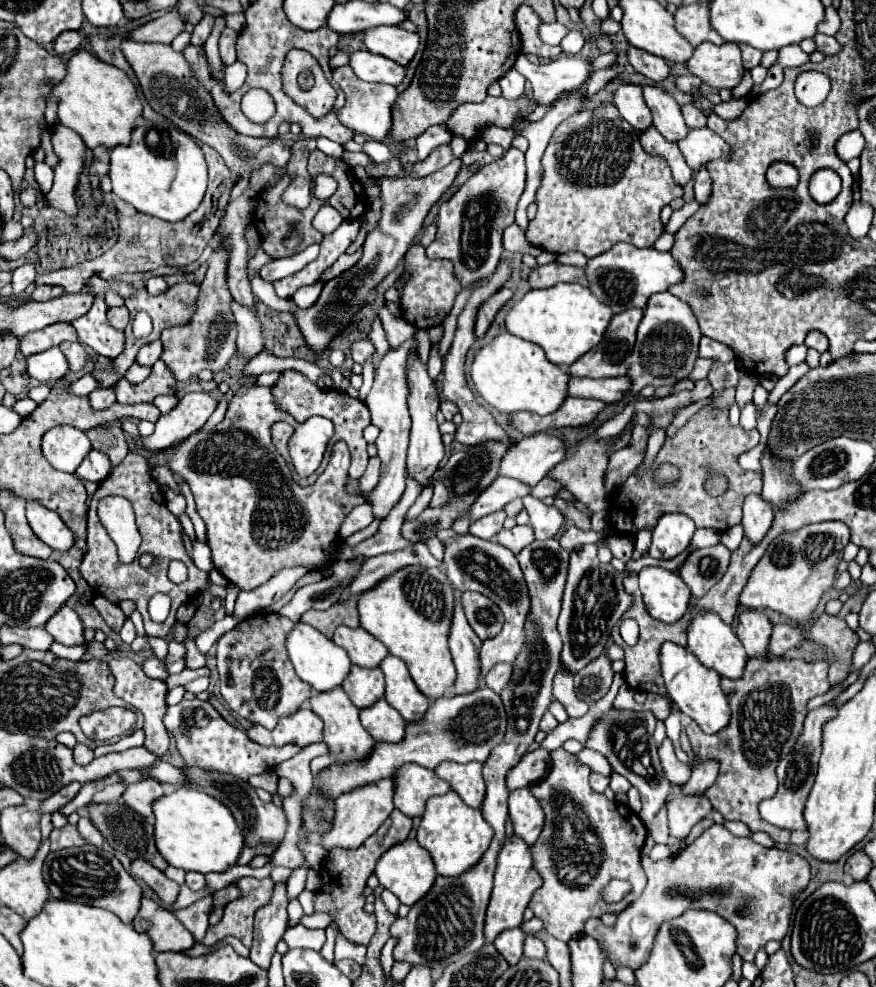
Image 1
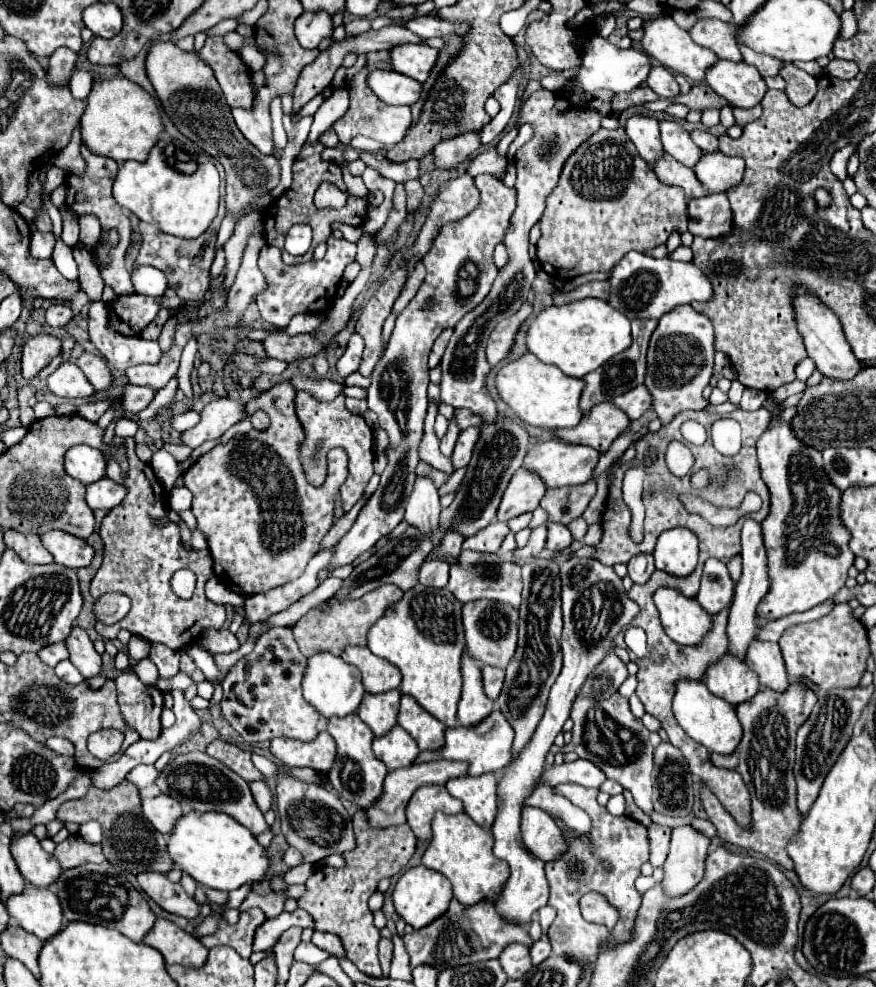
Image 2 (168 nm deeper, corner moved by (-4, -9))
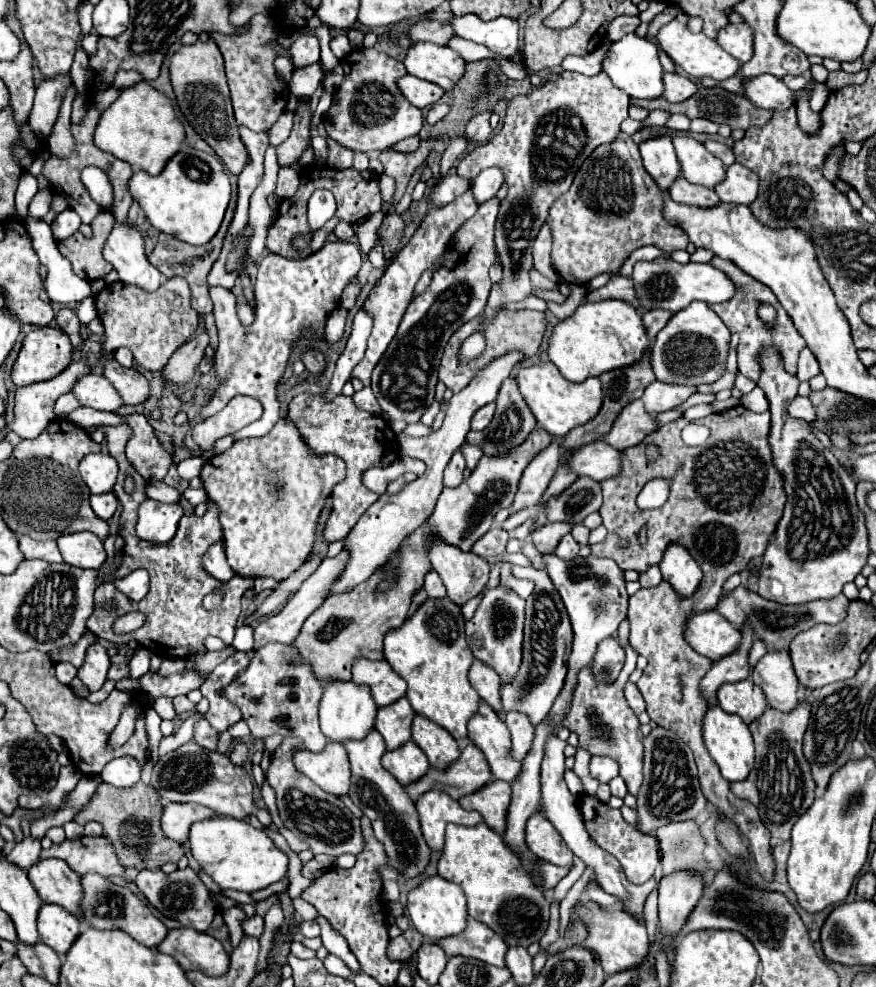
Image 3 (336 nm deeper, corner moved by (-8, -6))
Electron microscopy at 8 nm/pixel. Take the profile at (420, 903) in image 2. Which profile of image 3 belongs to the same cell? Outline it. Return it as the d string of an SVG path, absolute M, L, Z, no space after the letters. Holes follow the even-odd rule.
M430 876L420 886L408 892L408 904L406 904L408 916L418 932L422 932L426 938L436 940L442 936L454 936L460 934L466 928L466 898L458 884L450 880L442 880L442 876Z

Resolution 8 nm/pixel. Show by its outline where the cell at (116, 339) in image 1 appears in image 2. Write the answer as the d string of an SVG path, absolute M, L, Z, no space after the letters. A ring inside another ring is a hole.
M102 301L92 303L88 309L88 335L94 347L114 369L128 369L138 363L156 363L162 351L157 341L130 339L110 331L106 305Z

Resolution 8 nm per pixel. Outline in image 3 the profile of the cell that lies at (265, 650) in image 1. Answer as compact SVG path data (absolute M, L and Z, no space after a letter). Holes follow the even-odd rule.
M266 644L256 650L248 668L226 686L226 698L242 712L242 720L248 724L254 738L268 738L274 734L296 736L310 752L320 752L328 740L318 726L318 702L322 696L322 682L314 676L314 670L302 660L298 648L292 644Z

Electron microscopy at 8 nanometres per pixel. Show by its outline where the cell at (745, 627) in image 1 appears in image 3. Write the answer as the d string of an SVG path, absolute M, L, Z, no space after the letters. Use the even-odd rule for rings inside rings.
M766 652L754 666L752 680L762 688L772 708L790 712L798 704L798 678L788 652Z

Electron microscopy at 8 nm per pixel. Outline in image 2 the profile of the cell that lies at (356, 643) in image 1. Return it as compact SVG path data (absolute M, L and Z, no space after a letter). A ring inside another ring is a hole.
M346 647L342 653L342 659L362 673L362 683L368 693L386 693L400 687L400 675L398 669L392 663L386 663L384 659L378 659L368 647Z

